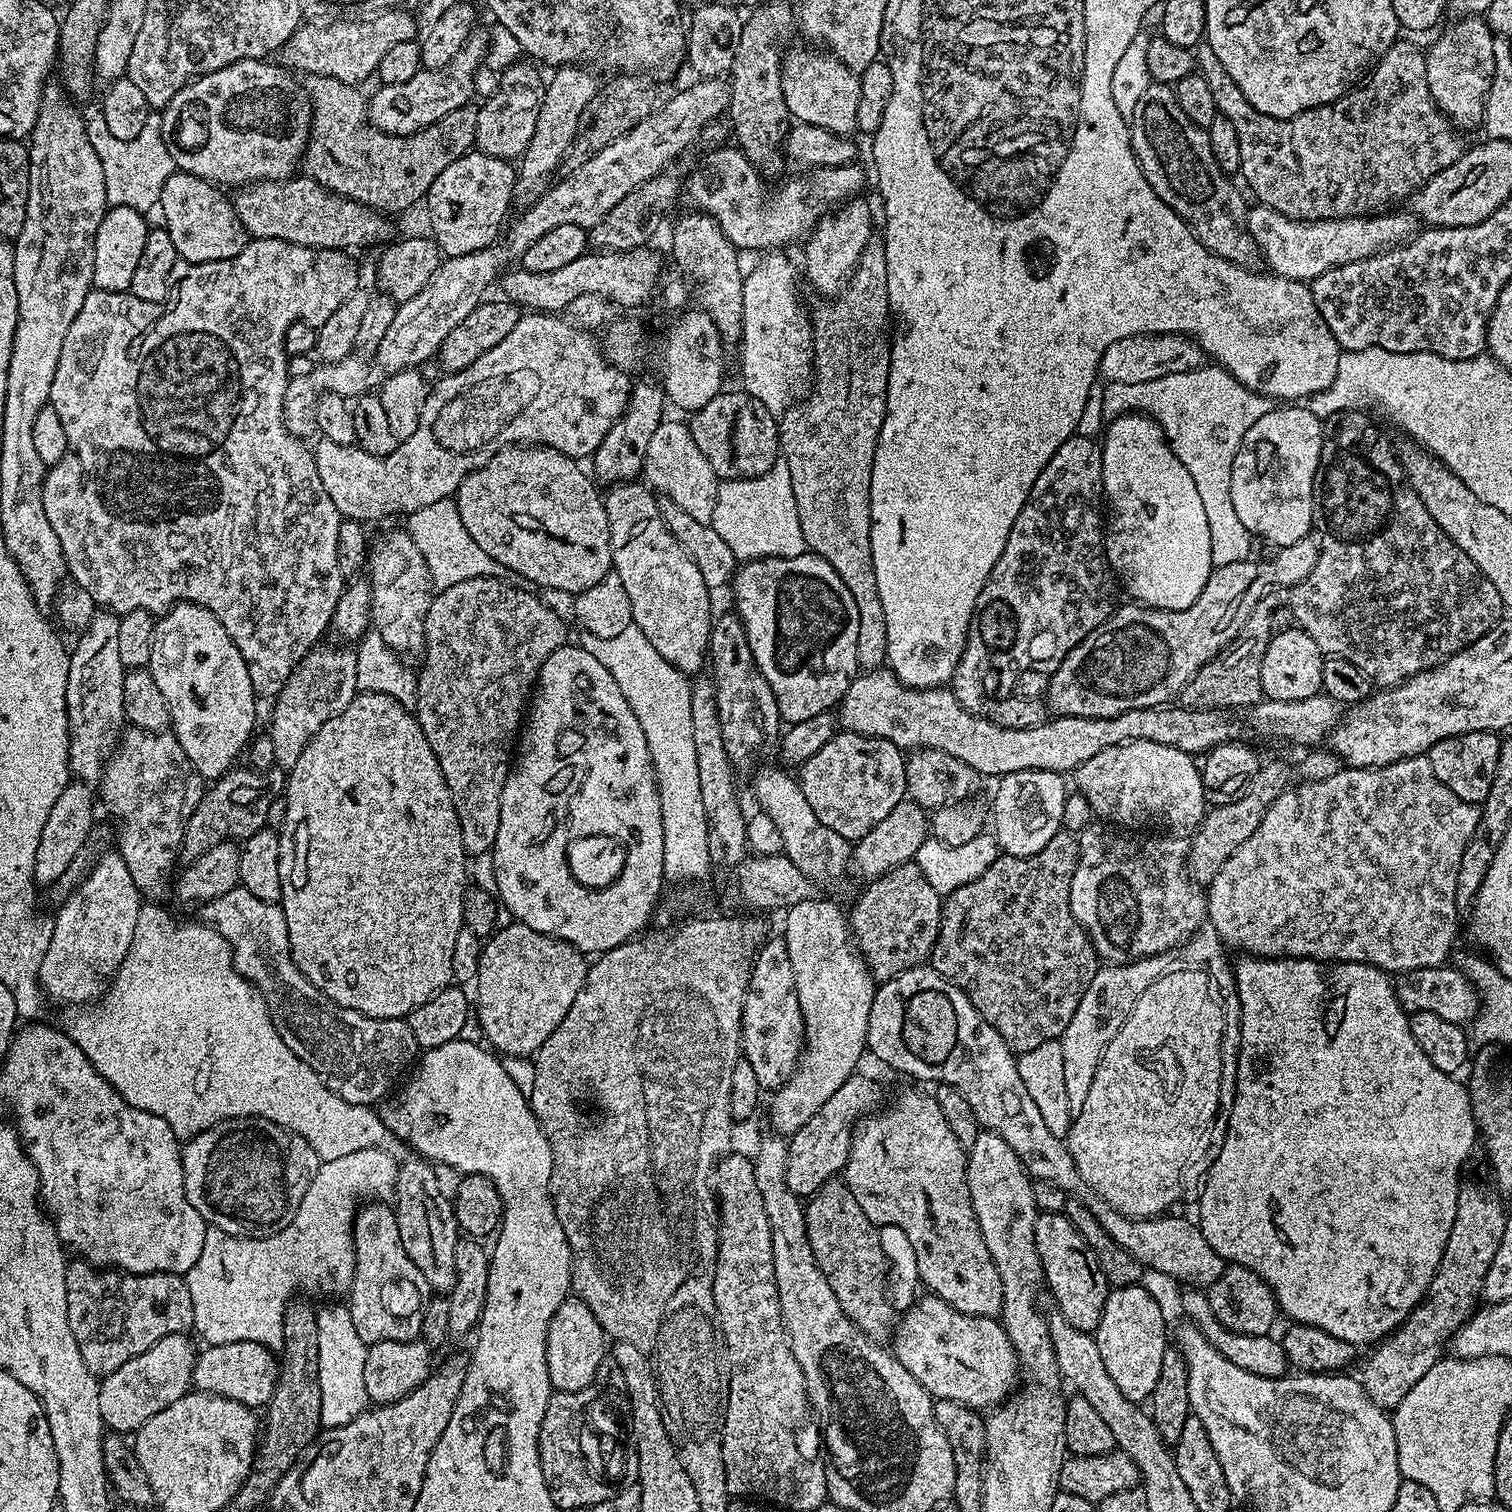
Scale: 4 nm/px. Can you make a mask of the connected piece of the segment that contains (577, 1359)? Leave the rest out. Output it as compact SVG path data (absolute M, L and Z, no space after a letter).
M570 1294L558 1306L558 1310L550 1318L550 1326L546 1334L546 1370L550 1374L550 1382L557 1392L581 1392L593 1387L598 1374L598 1362L606 1355L606 1337L598 1318L594 1318L594 1310L586 1306L574 1294Z

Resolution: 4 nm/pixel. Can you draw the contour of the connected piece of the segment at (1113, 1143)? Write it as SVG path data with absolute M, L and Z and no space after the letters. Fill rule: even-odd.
M1180 972L1180 976L1168 976L1168 980L1160 980L1156 988L1148 988L1148 992L1144 992L1140 1008L1132 1012L1132 1020L1124 1024L1124 1032L1120 1032L1116 1044L1108 1048L1108 1056L1104 1056L1104 1064L1100 1064L1100 1072L1096 1072L1095 1084L1092 1084L1092 1092L1088 1095L1088 1104L1084 1104L1080 1124L1072 1124L1066 1137L1078 1174L1086 1182L1089 1192L1095 1192L1111 1208L1137 1220L1163 1216L1171 1209L1168 1207L1182 1193L1184 1171L1204 1142L1200 1134L1216 1105L1220 1063L1216 1047L1219 1044L1220 1012L1216 1012L1216 1004L1208 1000L1204 976L1196 976L1196 972ZM1167 1039L1176 1045L1180 1053L1184 1069L1182 1086L1170 1090L1150 1089L1136 1075L1134 1053Z

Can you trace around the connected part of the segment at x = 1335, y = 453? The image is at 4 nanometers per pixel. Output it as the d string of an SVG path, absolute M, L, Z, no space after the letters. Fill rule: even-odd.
M1360 412L1346 413L1320 445L1320 464L1314 470L1312 482L1312 522L1320 541L1320 557L1305 580L1298 582L1290 590L1289 596L1292 597L1289 600L1287 597L1286 604L1292 607L1292 616L1296 619L1293 620L1295 627L1310 634L1310 638L1318 642L1325 657L1354 662L1354 666L1358 666L1362 674L1372 679L1373 685L1381 689L1393 688L1395 684L1400 684L1419 672L1436 668L1441 660L1446 660L1466 646L1478 642L1478 638L1482 638L1495 624L1500 623L1505 606L1502 598L1498 598L1498 590L1494 590L1494 582L1490 582L1490 578L1486 578L1486 574L1482 574L1482 570L1478 570L1478 566L1474 566L1474 562L1470 562L1470 558L1466 558L1466 554L1462 554L1462 550L1454 546L1454 542L1440 529L1438 522L1430 518L1430 510L1422 506L1422 498L1418 498L1418 494L1410 486L1408 475L1400 465L1397 449L1388 445L1388 440L1380 433L1378 425Z

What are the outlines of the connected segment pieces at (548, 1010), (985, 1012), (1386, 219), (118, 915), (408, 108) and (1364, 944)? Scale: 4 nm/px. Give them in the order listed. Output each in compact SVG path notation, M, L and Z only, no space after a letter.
M508 922L497 927L491 936L483 941L480 950L480 965L474 981L474 1016L480 1019L480 1028L497 1053L504 1056L535 1057L536 1051L558 1030L558 1022L566 1018L566 1010L574 1006L578 990L588 977L590 967L585 953L579 952L573 944L553 936L530 930L530 926L519 922Z
M1061 830L1054 834L1054 838L1050 838L1050 842L1046 842L1046 846L1042 846L1042 850L1038 850L1038 854L1029 856L1001 854L997 856L995 862L990 866L990 870L986 870L986 874L982 874L982 878L978 878L966 886L958 886L958 890L943 897L940 905L940 929L936 944L932 947L930 966L937 974L945 976L951 984L963 990L966 998L970 998L974 1010L978 1010L978 1014L982 1014L982 1018L986 1022L990 1022L990 1026L994 1026L994 1030L998 1030L998 1034L1002 1034L1002 1038L1013 1053L1029 1052L1034 1050L1034 1046L1042 1046L1042 1042L1059 1040L1064 1035L1066 1026L1070 1026L1070 1018L1074 1018L1074 1010L1078 1010L1078 1002L1082 1002L1082 994L1086 994L1086 986L1090 986L1090 982L1094 982L1098 957L1088 932L1076 921L1072 913L1074 881L1077 879L1081 864L1082 844L1077 833Z
M1257 203L1248 209L1248 232L1260 250L1263 263L1268 263L1275 275L1311 282L1331 268L1377 256L1379 252L1407 244L1417 235L1418 220L1409 211L1405 210L1402 214L1396 211L1398 210L1338 220L1295 220L1278 210Z
M108 850L97 856L96 865L88 871L86 879L57 907L60 909L52 920L50 946L46 946L46 954L40 967L40 987L43 995L47 999L49 996L50 999L57 1000L60 1004L80 1004L76 1006L99 1001L128 956L134 942L134 926L138 926L141 907L142 893L138 886L134 886L134 878L130 878L130 870L126 870L126 862L119 851Z
M469 43L450 63L441 68L424 68L407 82L380 84L377 92L367 101L368 119L378 130L389 136L409 136L436 124L450 110L469 107L476 90L476 72L485 63L486 52Z
M1427 755L1411 756L1405 760L1398 760L1393 764L1387 764L1381 768L1350 768L1344 766L1341 767L1338 774L1333 774L1331 778L1322 778L1322 782L1297 783L1295 786L1289 787L1288 791L1282 793L1268 807L1266 814L1262 818L1262 822L1258 822L1258 830L1254 830L1254 834L1250 834L1250 838L1246 838L1246 842L1242 842L1242 846L1238 846L1238 850L1234 850L1234 854L1230 854L1230 858L1226 858L1226 862L1222 862L1218 874L1214 874L1212 883L1207 885L1206 888L1208 898L1207 923L1220 935L1220 939L1224 941L1229 949L1241 948L1241 953L1257 958L1295 958L1298 960L1318 960L1338 964L1369 964L1375 968L1381 968L1381 970L1389 974L1411 974L1414 970L1422 970L1423 968L1439 968L1447 961L1444 959L1448 955L1449 959L1454 952L1452 943L1456 940L1456 915L1458 915L1458 909L1456 907L1458 866L1462 863L1462 854L1466 851L1466 842L1470 842L1470 838L1478 826L1479 817L1480 810L1477 805L1470 802L1462 802L1462 798L1458 798L1458 794L1454 794L1450 790L1450 786L1442 786L1442 782L1438 782L1438 778L1434 774L1434 766L1430 766Z

